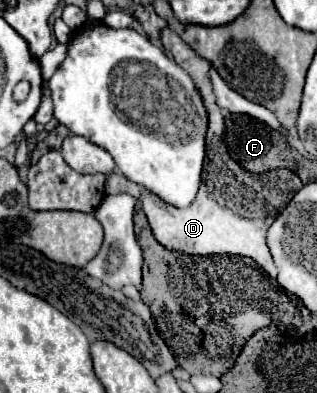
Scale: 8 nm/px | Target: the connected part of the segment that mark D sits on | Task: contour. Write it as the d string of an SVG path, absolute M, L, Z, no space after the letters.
M163 28L159 32L159 38L161 38L163 48L169 50L173 54L175 62L193 78L199 94L203 96L203 104L207 110L209 126L207 126L207 136L205 136L205 162L203 162L199 192L191 206L177 208L177 206L163 202L157 194L145 190L143 186L127 180L125 176L121 176L117 172L107 174L105 192L107 194L129 192L137 200L141 200L143 212L151 224L153 236L165 248L185 252L185 254L199 254L199 256L211 256L211 254L247 256L247 258L253 258L257 264L261 264L267 270L267 274L275 278L277 270L275 270L273 258L269 254L269 248L265 244L265 232L271 226L271 222L275 220L275 214L279 214L279 210L283 210L283 206L291 200L291 194L295 194L295 190L299 190L301 180L297 178L295 172L285 170L285 168L269 170L263 174L251 174L245 168L241 168L229 156L229 152L223 144L225 124L223 124L221 108L215 102L213 84L209 80L211 62L201 58L171 28Z

